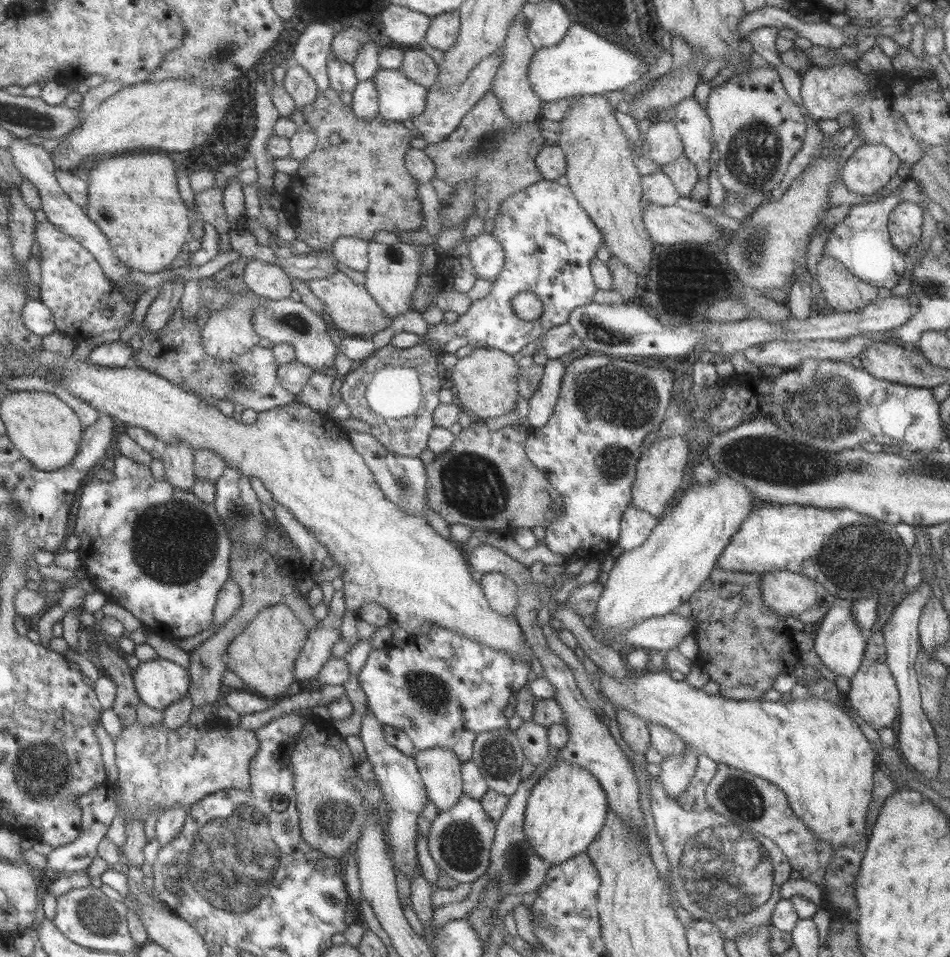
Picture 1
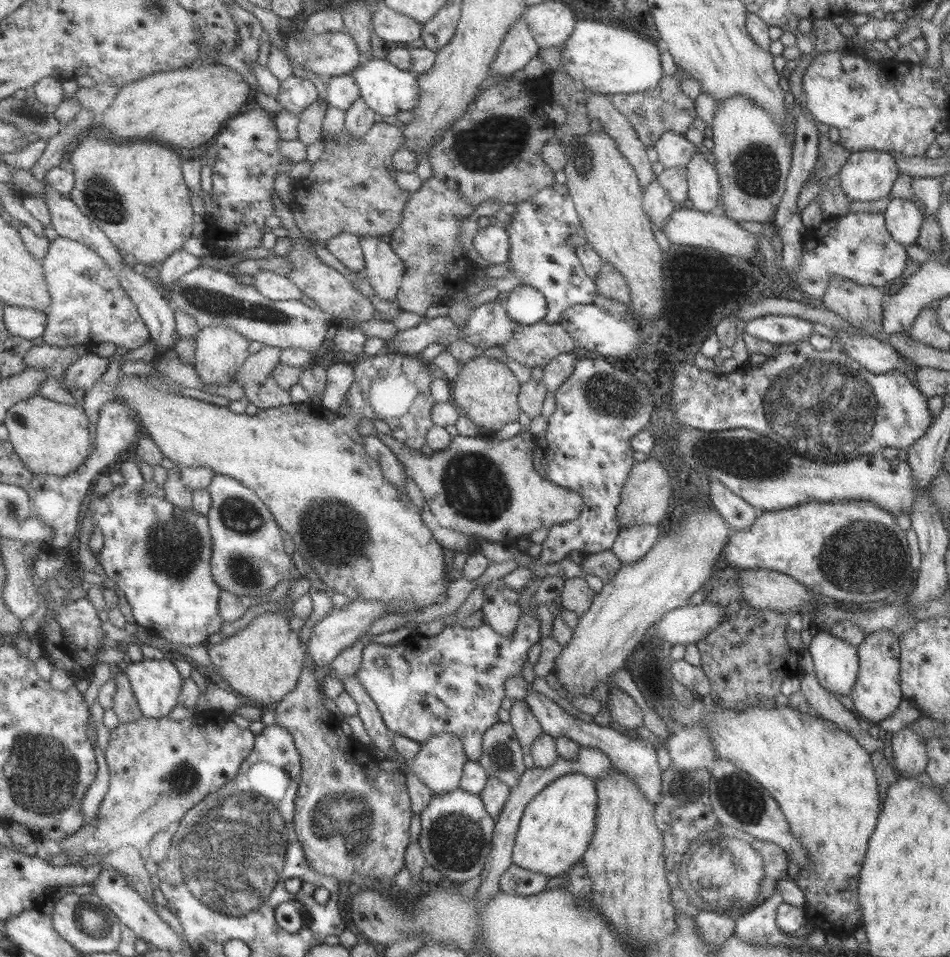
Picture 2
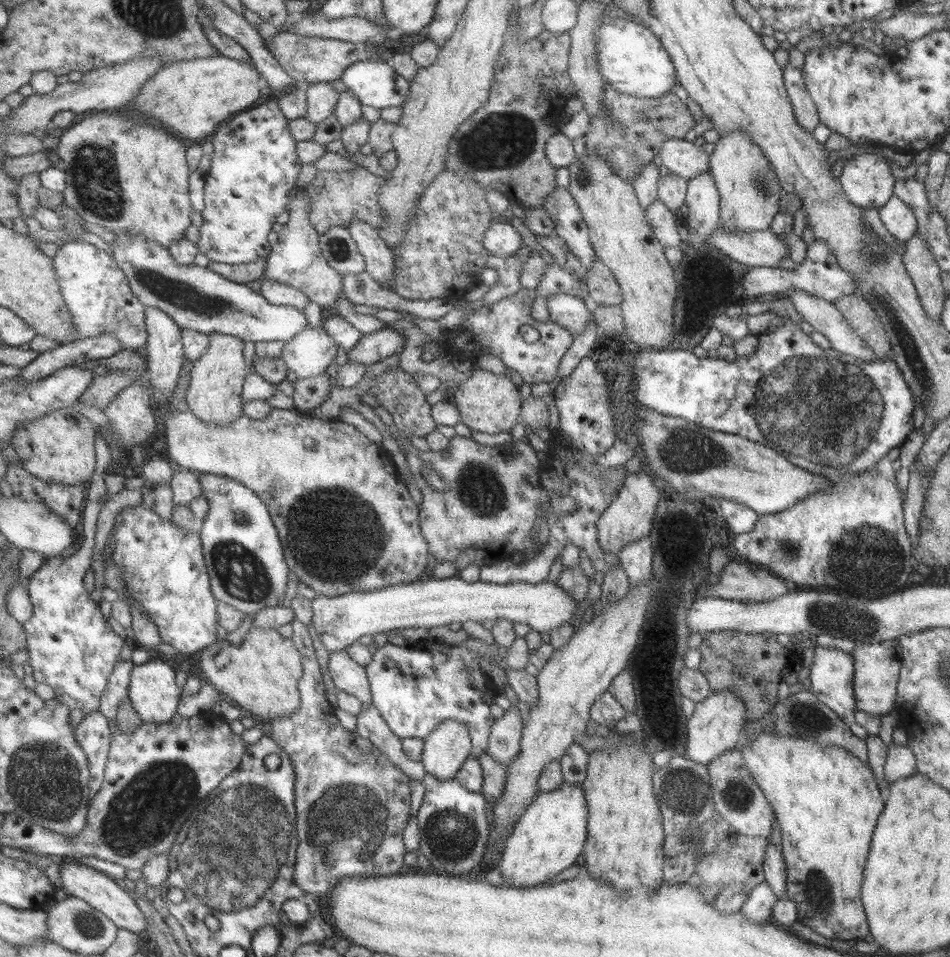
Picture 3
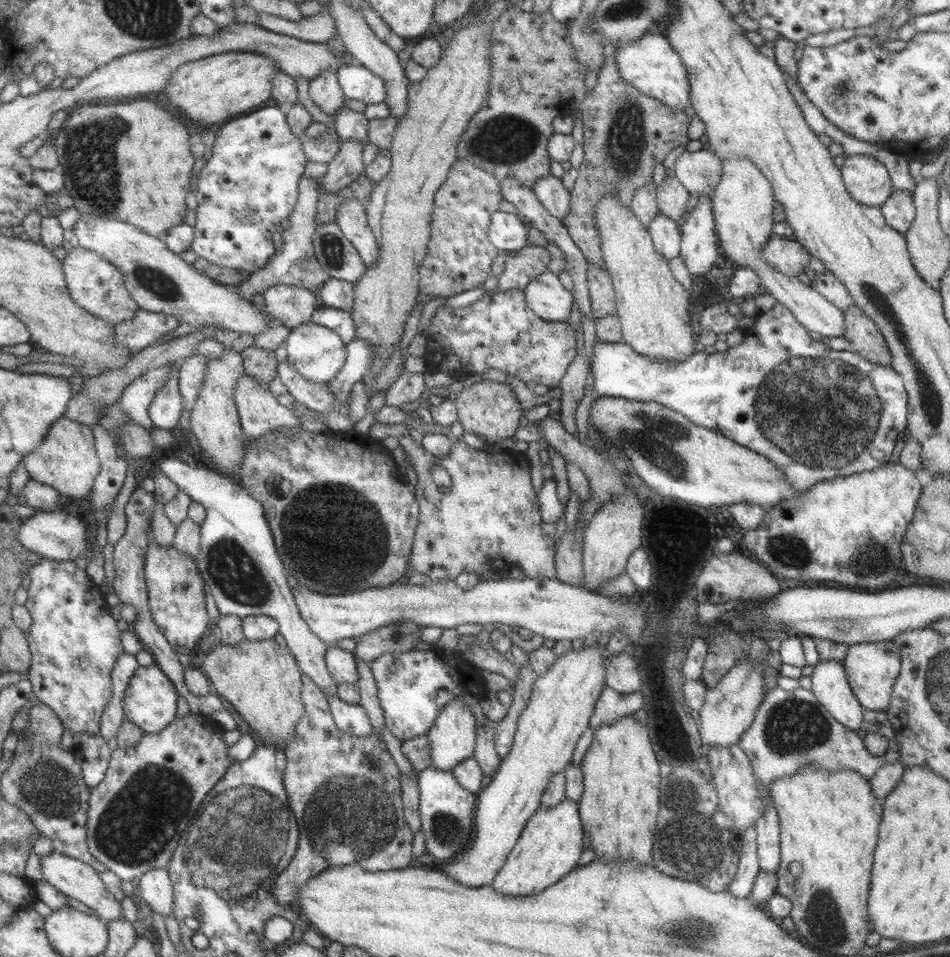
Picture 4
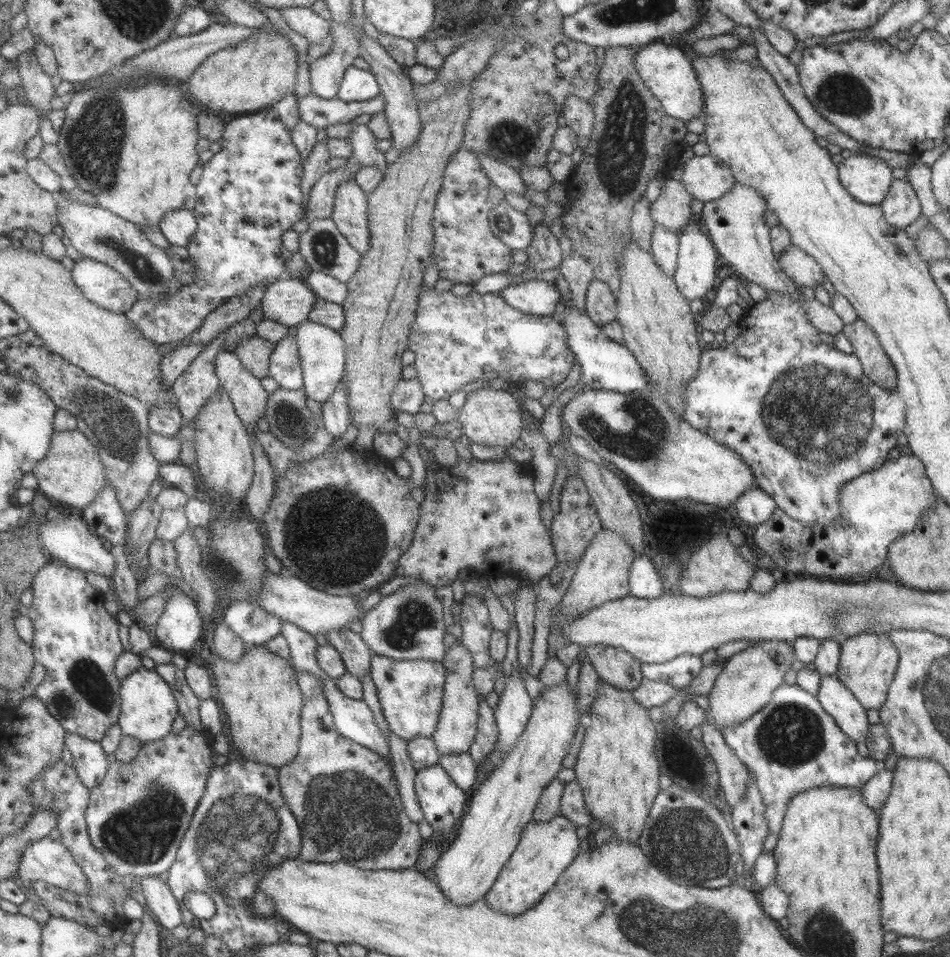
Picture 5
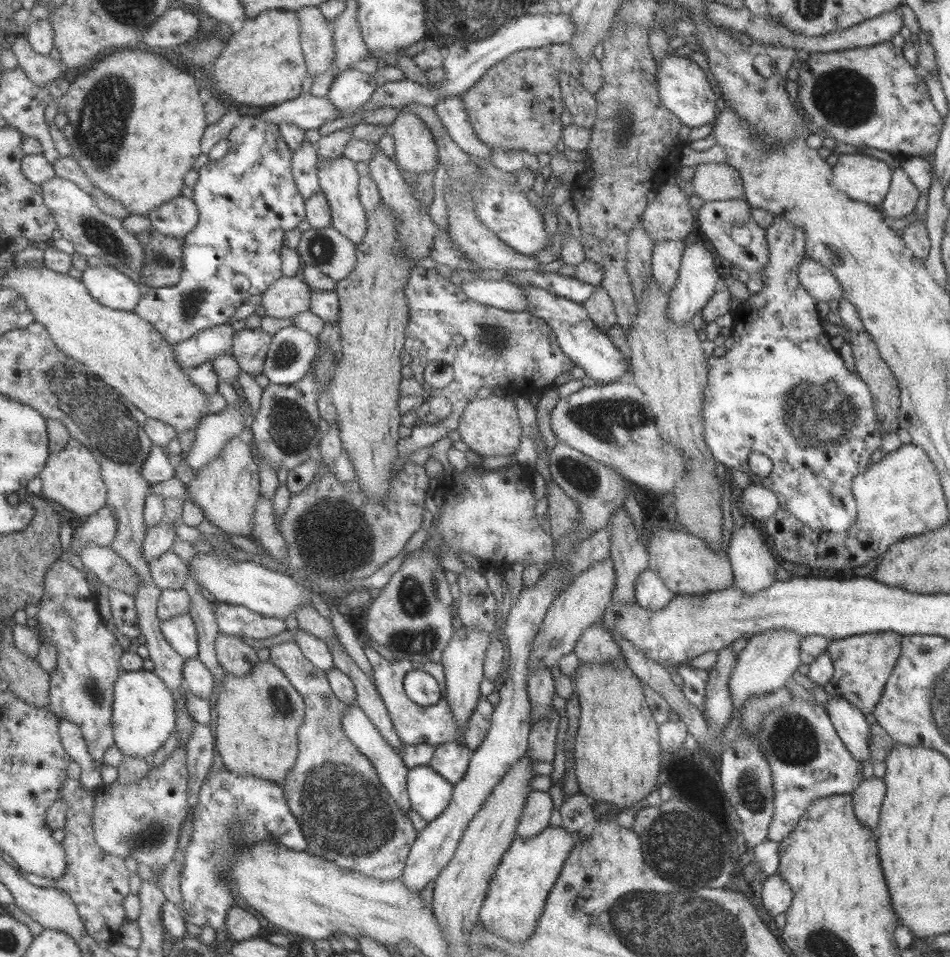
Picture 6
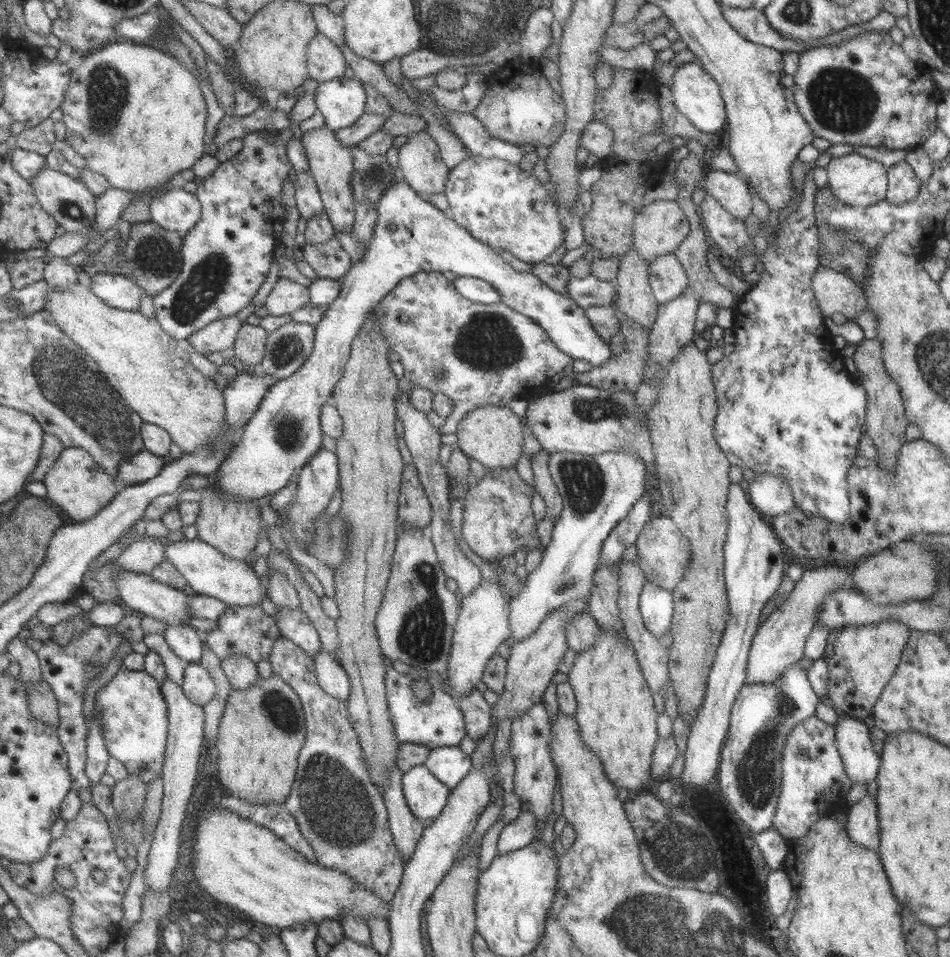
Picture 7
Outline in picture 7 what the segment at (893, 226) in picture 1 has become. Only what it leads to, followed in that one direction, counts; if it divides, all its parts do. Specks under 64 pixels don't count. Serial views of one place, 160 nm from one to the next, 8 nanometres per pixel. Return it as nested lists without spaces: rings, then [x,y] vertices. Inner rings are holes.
[[[899,161],[886,168],[887,188],[885,200],[900,205],[909,202],[919,190],[920,180],[915,177],[905,161]]]

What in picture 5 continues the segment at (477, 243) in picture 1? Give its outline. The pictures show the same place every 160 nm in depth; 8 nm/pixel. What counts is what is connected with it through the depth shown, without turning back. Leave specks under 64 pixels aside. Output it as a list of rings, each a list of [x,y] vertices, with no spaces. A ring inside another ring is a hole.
[[[501,199],[487,215],[491,232],[511,250],[524,250],[531,244],[532,230],[524,212],[516,211]]]

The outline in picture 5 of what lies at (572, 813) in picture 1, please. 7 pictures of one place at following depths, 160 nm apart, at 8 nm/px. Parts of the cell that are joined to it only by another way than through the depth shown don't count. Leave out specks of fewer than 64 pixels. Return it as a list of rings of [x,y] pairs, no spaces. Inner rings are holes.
[[[553,816],[548,822],[531,820],[523,828],[517,847],[501,867],[495,883],[484,895],[485,904],[491,910],[513,915],[533,906],[553,888],[563,869],[582,851],[583,843],[575,831],[575,825],[565,816]]]

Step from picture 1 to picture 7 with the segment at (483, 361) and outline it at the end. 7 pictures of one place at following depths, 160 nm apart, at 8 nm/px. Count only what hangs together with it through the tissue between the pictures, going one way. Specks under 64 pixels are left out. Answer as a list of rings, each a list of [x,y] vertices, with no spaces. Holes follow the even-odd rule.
[[[483,405],[471,410],[457,423],[454,432],[458,438],[456,446],[467,458],[473,458],[490,471],[515,468],[522,455],[524,443],[524,421],[515,416],[509,406]]]

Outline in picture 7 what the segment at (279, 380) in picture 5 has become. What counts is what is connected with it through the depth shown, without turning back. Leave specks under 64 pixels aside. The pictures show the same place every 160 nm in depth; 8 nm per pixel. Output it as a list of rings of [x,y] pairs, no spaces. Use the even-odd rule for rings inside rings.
[[[291,319],[285,321],[273,330],[273,332],[267,335],[267,340],[265,342],[265,355],[261,360],[259,369],[261,373],[269,374],[269,376],[275,376],[276,380],[283,380],[287,378],[303,364],[306,357],[309,357],[314,342],[314,323],[305,324],[300,322],[295,322]]]

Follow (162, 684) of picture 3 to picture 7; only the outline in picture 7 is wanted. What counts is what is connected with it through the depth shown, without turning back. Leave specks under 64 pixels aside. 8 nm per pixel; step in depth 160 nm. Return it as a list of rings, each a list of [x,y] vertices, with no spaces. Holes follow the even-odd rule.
[[[121,666],[112,679],[95,694],[97,717],[103,722],[104,737],[112,758],[121,761],[126,771],[140,778],[148,787],[160,774],[167,748],[168,715],[160,685],[143,670],[127,670]]]

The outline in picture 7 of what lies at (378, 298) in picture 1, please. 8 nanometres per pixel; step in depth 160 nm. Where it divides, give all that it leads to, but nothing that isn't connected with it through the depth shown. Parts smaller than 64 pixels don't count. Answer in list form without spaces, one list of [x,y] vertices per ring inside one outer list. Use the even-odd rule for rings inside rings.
[[[324,126],[304,133],[300,140],[308,160],[308,171],[318,188],[329,222],[335,231],[350,233],[354,221],[355,204],[350,187],[350,174],[353,170],[350,148],[341,146],[332,130]]]

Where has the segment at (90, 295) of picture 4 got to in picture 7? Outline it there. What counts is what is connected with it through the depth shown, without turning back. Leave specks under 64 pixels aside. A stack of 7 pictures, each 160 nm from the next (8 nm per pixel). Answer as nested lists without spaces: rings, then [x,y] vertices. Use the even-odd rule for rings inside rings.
[[[104,272],[92,277],[92,291],[109,306],[119,310],[137,312],[142,288],[125,275]]]

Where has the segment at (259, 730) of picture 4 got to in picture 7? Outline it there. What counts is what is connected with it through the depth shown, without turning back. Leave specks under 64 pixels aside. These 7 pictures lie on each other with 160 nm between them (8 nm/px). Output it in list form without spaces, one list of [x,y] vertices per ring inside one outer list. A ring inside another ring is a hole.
[[[277,675],[258,676],[245,690],[232,688],[218,724],[215,744],[221,788],[249,804],[281,804],[294,781],[305,733],[300,699]]]

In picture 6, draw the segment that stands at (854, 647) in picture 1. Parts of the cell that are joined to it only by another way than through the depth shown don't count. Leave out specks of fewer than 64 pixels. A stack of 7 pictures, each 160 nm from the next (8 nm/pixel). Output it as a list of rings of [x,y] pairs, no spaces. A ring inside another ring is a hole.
[[[828,698],[824,705],[837,736],[852,757],[870,761],[870,725],[863,713],[844,698]]]

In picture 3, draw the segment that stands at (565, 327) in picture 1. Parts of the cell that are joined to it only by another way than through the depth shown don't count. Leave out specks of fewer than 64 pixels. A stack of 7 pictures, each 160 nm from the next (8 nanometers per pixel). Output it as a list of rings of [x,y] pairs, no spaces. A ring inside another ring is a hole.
[[[523,287],[511,296],[493,304],[483,305],[472,314],[469,313],[464,318],[464,323],[459,323],[450,331],[444,331],[447,355],[457,361],[472,361],[480,355],[487,355],[489,345],[489,355],[499,358],[505,367],[515,371],[523,383],[550,383],[557,377],[559,361],[571,346],[574,336],[555,323],[538,321],[531,316],[530,307],[535,295],[534,289]],[[522,324],[532,326],[539,333],[539,339],[533,344],[523,342],[519,335],[519,327]]]

